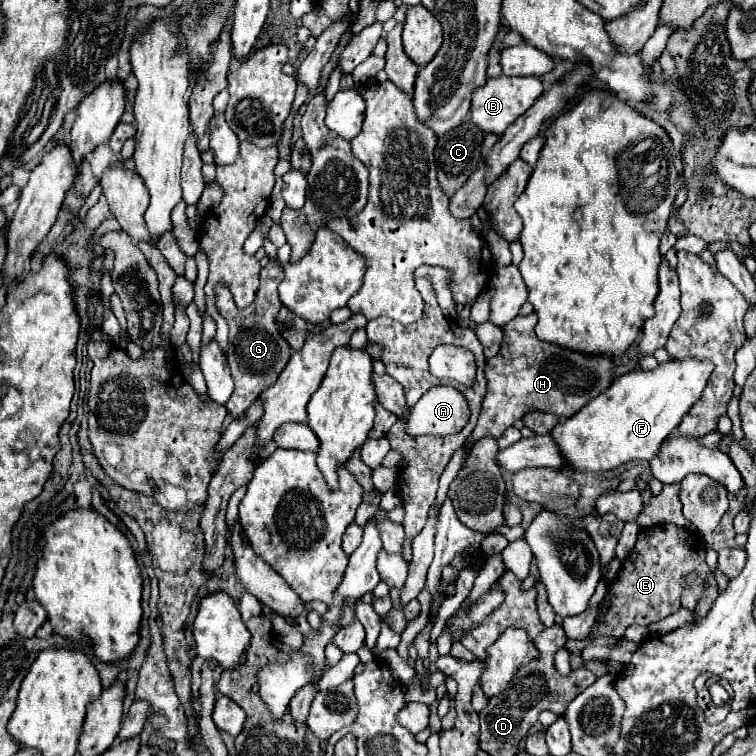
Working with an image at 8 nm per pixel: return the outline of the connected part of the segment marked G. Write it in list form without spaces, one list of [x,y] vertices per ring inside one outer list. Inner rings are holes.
[[[276,258],[270,260],[268,266],[260,270],[260,288],[258,288],[256,300],[242,310],[236,308],[232,294],[226,292],[224,286],[216,288],[218,310],[230,326],[226,360],[232,370],[236,388],[230,400],[226,402],[226,410],[232,418],[238,418],[240,414],[244,414],[244,410],[248,410],[248,406],[258,398],[260,390],[266,390],[276,382],[276,378],[280,376],[280,372],[284,370],[284,366],[292,356],[292,348],[288,346],[288,342],[284,342],[284,336],[280,334],[280,328],[276,324],[276,316],[282,308],[282,302],[278,298],[278,284],[282,282],[282,278],[284,278],[284,264],[280,264]]]

